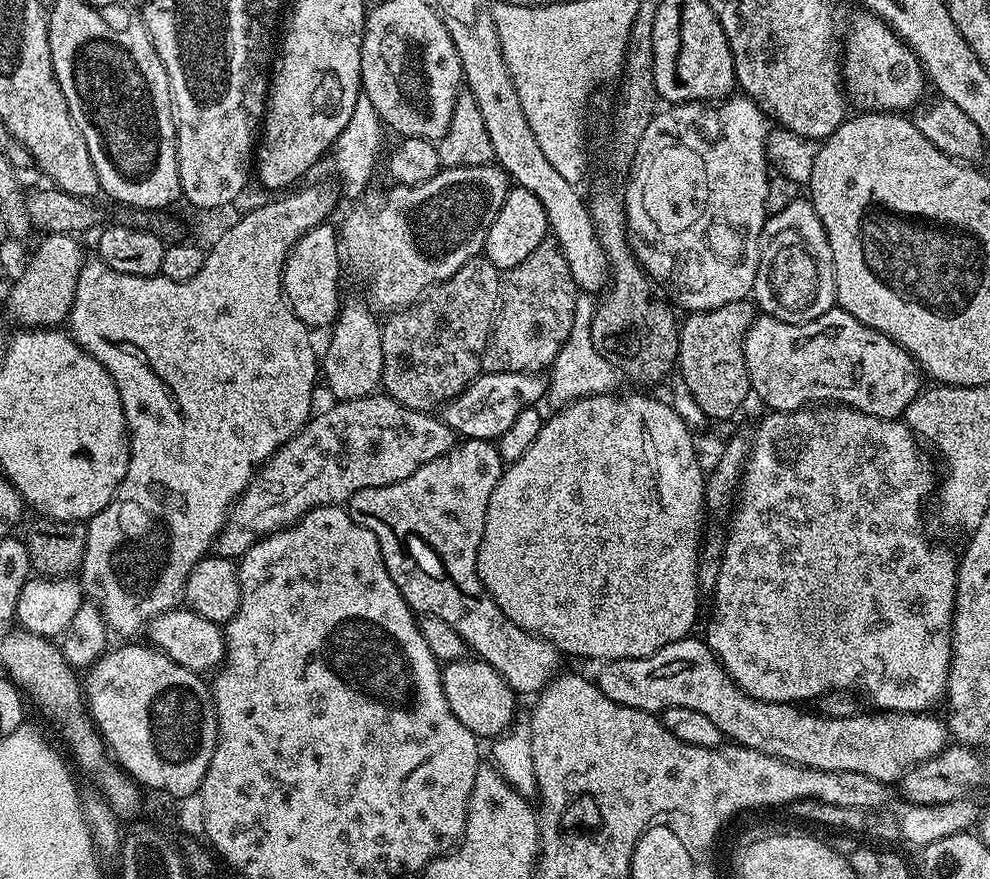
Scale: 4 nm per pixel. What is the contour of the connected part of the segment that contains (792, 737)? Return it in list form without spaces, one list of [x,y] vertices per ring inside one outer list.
[[[685,638],[683,640],[676,640],[673,644],[667,644],[662,650],[658,650],[653,656],[646,658],[634,658],[633,660],[610,660],[603,665],[604,668],[597,676],[594,676],[594,682],[602,690],[602,694],[606,694],[606,698],[610,698],[610,702],[618,702],[622,706],[630,706],[634,710],[642,710],[643,712],[651,712],[653,714],[663,714],[670,706],[686,706],[690,710],[698,710],[698,714],[706,714],[706,718],[710,718],[710,722],[714,722],[714,726],[718,726],[718,730],[722,733],[731,743],[741,744],[750,750],[758,750],[762,754],[770,754],[776,756],[780,760],[785,760],[791,764],[801,764],[803,768],[813,768],[814,770],[854,770],[854,774],[866,774],[875,780],[881,780],[883,784],[891,785],[893,782],[899,781],[905,774],[907,774],[915,764],[926,762],[930,758],[934,758],[944,748],[949,747],[950,733],[946,727],[945,721],[936,717],[936,714],[929,714],[927,712],[884,712],[883,714],[876,714],[880,716],[863,716],[857,714],[852,717],[834,718],[823,717],[815,714],[813,711],[803,712],[803,707],[797,706],[795,703],[791,704],[775,704],[769,700],[756,700],[750,694],[742,691],[734,681],[726,674],[726,670],[720,665],[719,660],[713,652],[708,649],[707,643],[703,639],[692,640],[693,638]]]

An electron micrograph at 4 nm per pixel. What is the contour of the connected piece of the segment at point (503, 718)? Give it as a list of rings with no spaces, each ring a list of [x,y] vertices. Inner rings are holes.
[[[479,658],[453,660],[443,665],[440,681],[446,702],[450,702],[450,710],[454,710],[454,718],[458,718],[458,722],[462,722],[462,726],[476,737],[503,736],[513,727],[518,693],[502,678],[502,674],[498,674],[498,670],[494,670],[494,666]]]

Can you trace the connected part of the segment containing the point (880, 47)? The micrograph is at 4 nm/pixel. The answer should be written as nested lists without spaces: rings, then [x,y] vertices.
[[[871,14],[863,15],[853,18],[848,41],[842,44],[842,82],[847,95],[866,112],[907,113],[907,108],[915,109],[925,99],[924,67],[902,46],[900,35],[889,24],[878,22]]]

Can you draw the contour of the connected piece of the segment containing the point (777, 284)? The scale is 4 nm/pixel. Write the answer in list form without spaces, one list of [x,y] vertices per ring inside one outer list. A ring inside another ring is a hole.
[[[798,198],[765,220],[752,296],[763,315],[787,324],[805,324],[837,307],[834,258],[811,199]]]

